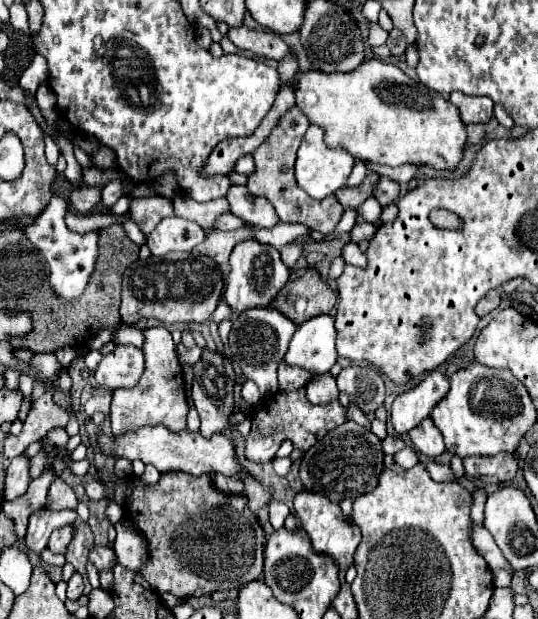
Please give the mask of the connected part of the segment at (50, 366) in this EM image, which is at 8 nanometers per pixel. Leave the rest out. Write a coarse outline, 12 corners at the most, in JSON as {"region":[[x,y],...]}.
{"region":[[53,352],[35,354],[31,362],[45,378],[57,378]]}

